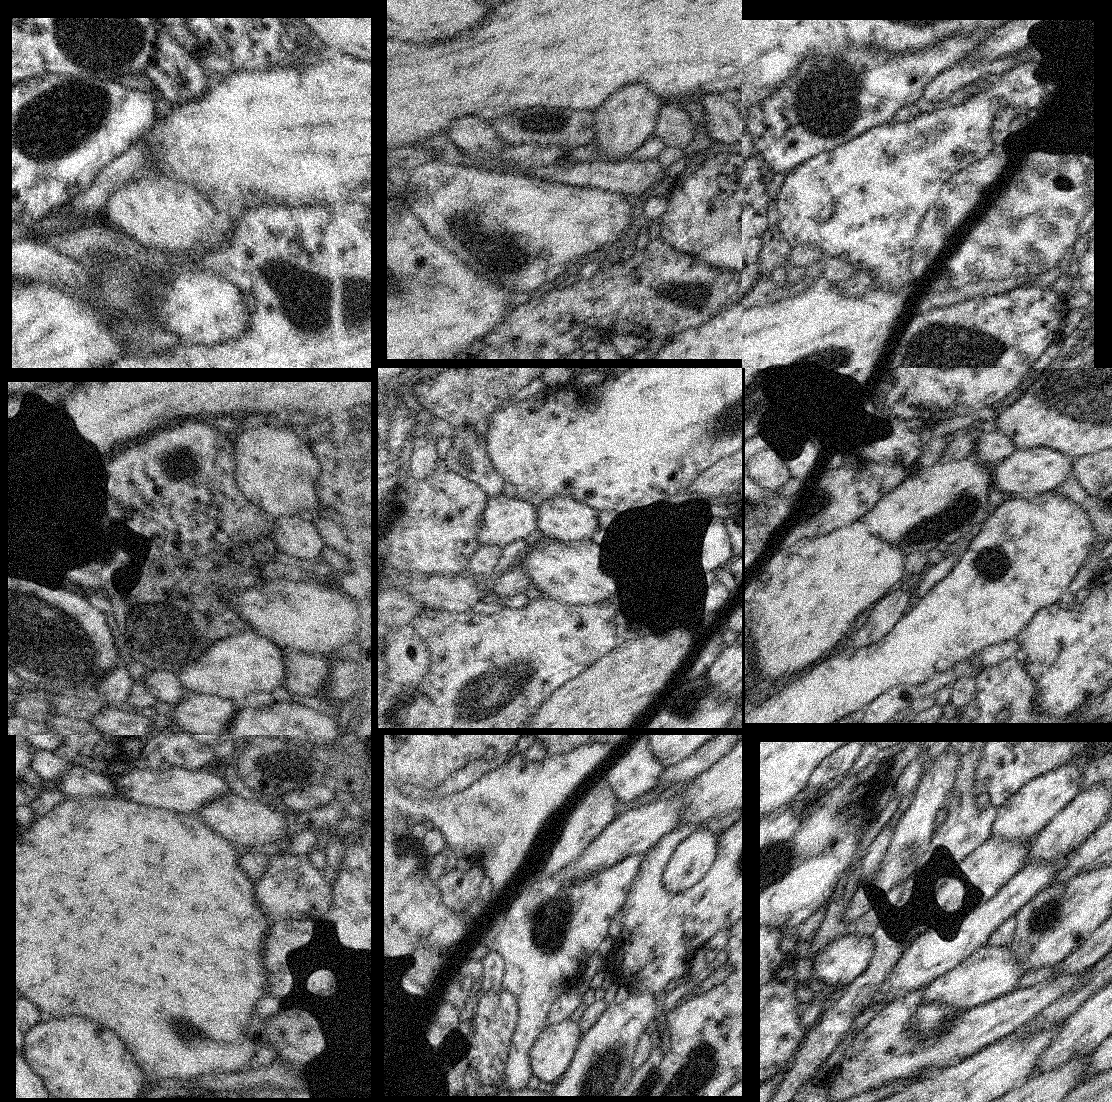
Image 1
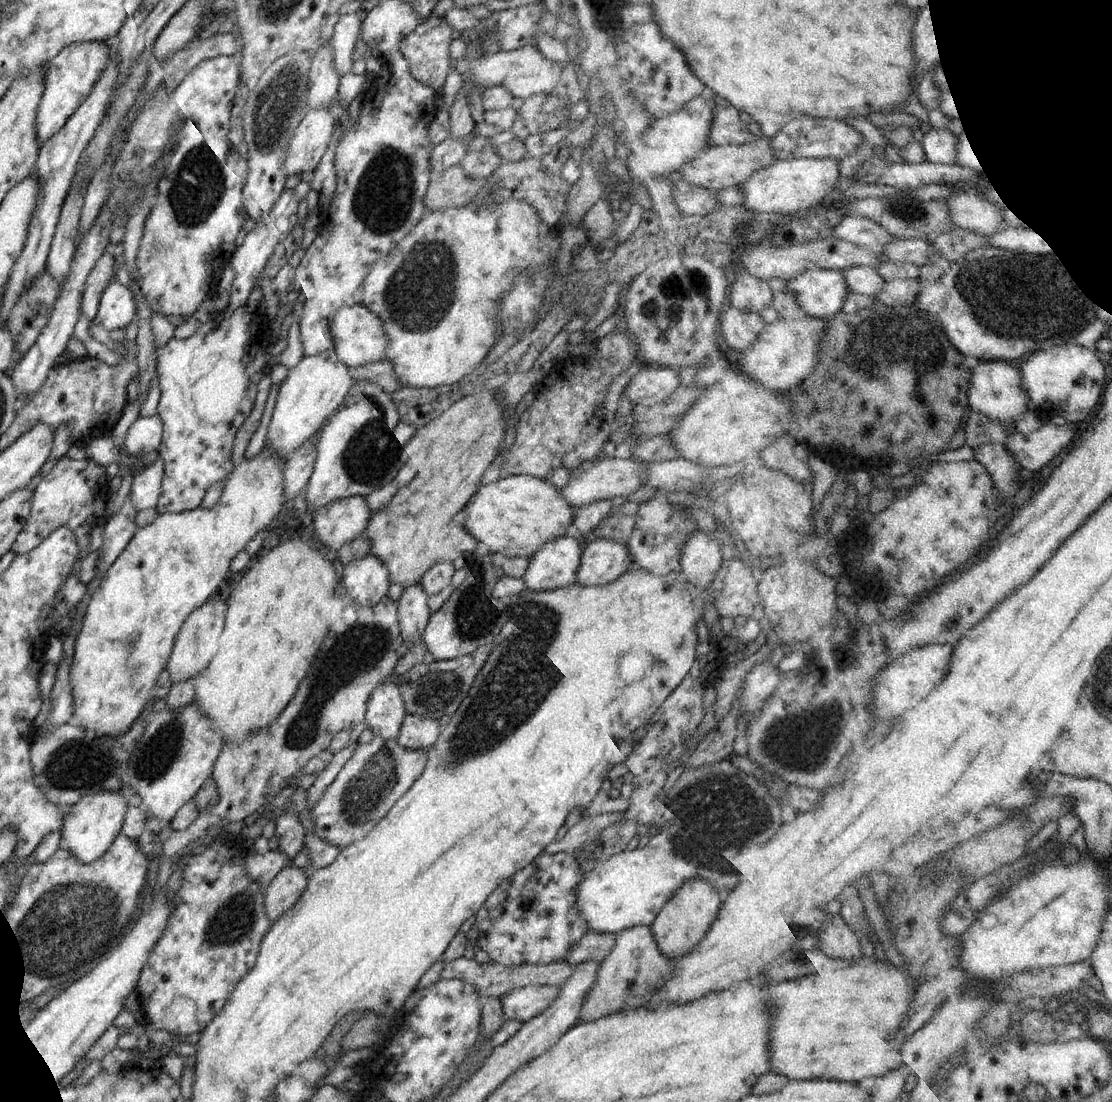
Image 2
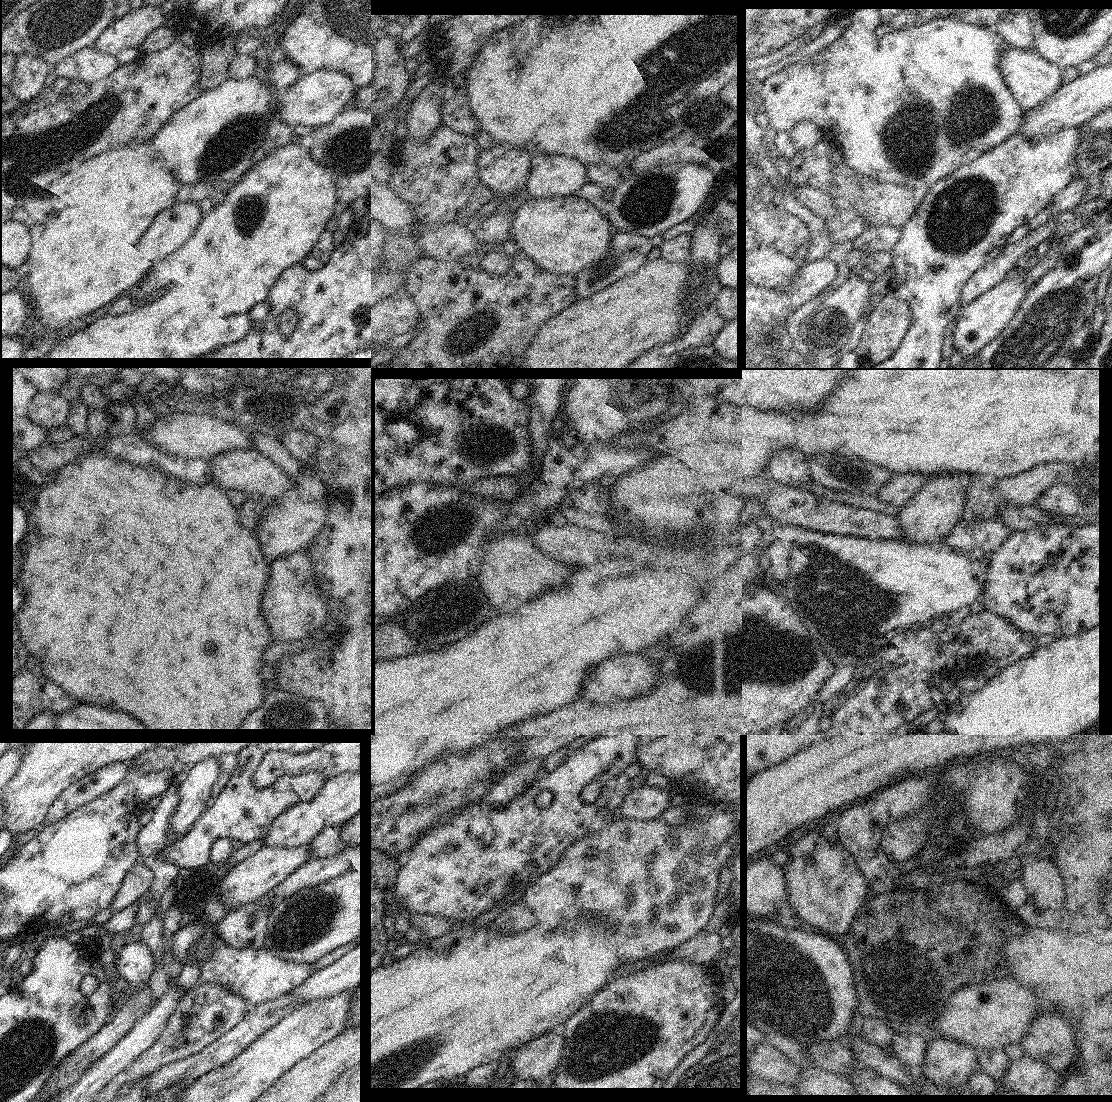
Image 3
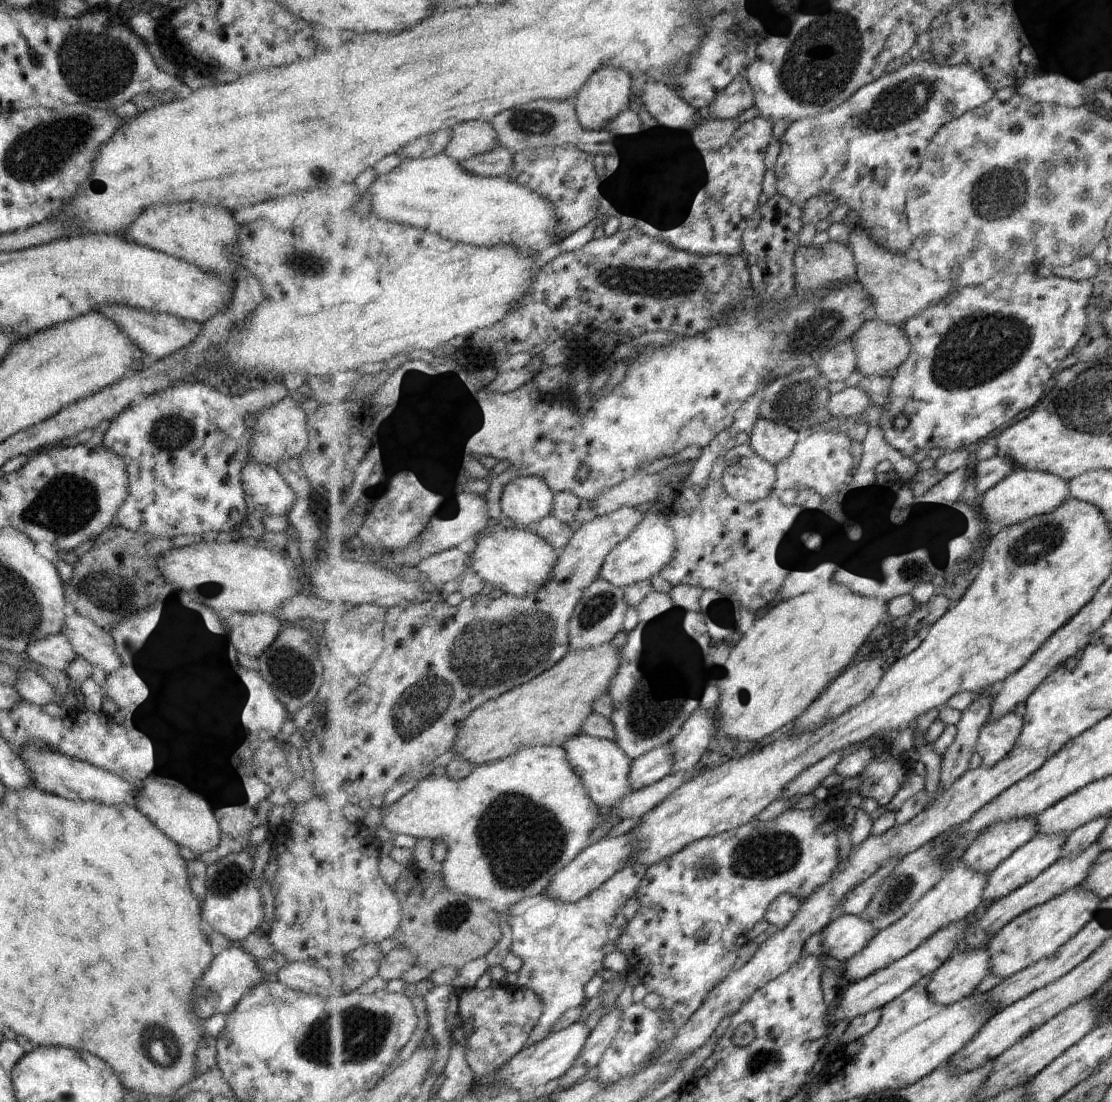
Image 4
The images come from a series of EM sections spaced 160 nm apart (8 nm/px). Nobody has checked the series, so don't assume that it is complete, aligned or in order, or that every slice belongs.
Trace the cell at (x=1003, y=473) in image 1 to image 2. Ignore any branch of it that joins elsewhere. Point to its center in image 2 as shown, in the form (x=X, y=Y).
(x=89, y=826)

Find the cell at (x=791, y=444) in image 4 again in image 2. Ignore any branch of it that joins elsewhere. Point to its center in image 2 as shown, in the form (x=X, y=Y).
(x=384, y=710)

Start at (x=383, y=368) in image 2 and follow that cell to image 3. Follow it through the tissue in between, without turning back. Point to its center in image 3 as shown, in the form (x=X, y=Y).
(x=1017, y=27)

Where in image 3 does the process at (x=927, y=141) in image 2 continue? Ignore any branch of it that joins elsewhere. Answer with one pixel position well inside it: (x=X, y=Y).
(x=48, y=410)

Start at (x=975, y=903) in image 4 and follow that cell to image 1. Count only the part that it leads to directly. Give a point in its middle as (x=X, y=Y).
(x=983, y=874)

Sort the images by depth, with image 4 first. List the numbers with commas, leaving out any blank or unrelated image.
4, 1, 3, 2

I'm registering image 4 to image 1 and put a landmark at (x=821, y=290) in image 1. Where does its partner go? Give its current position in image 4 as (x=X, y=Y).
(x=823, y=249)

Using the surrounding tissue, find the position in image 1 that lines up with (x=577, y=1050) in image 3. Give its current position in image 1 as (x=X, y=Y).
(x=918, y=359)

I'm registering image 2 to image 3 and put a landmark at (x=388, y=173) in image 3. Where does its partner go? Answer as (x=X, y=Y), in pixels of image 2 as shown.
(x=722, y=512)

